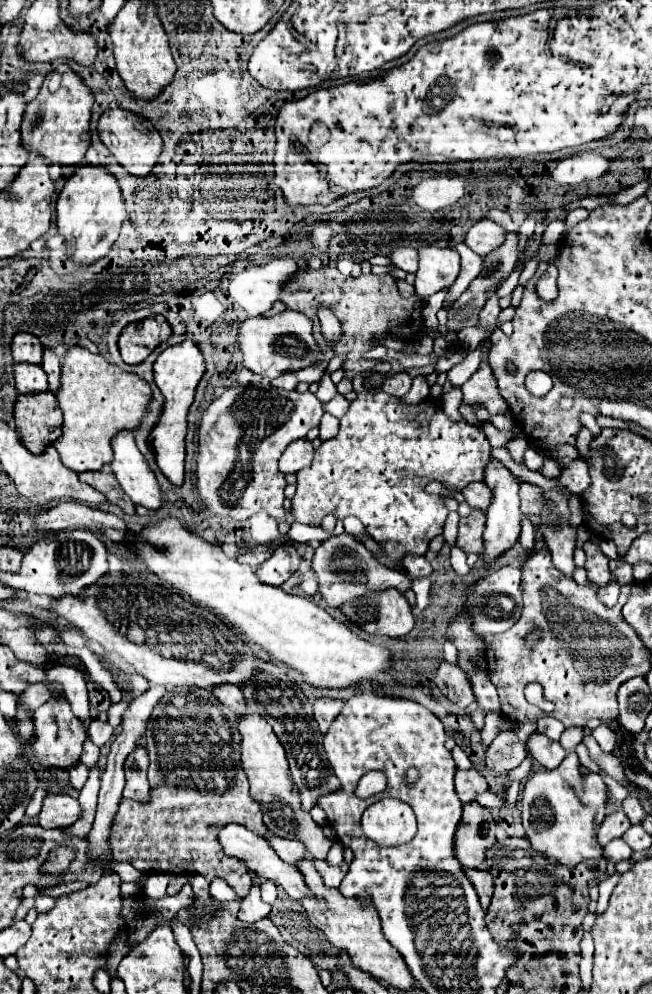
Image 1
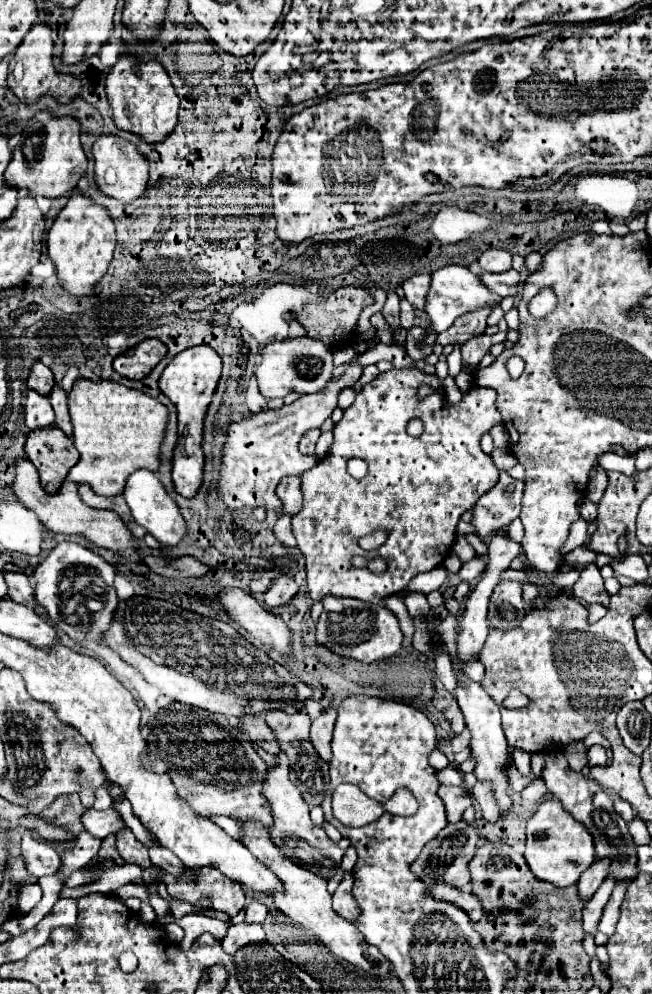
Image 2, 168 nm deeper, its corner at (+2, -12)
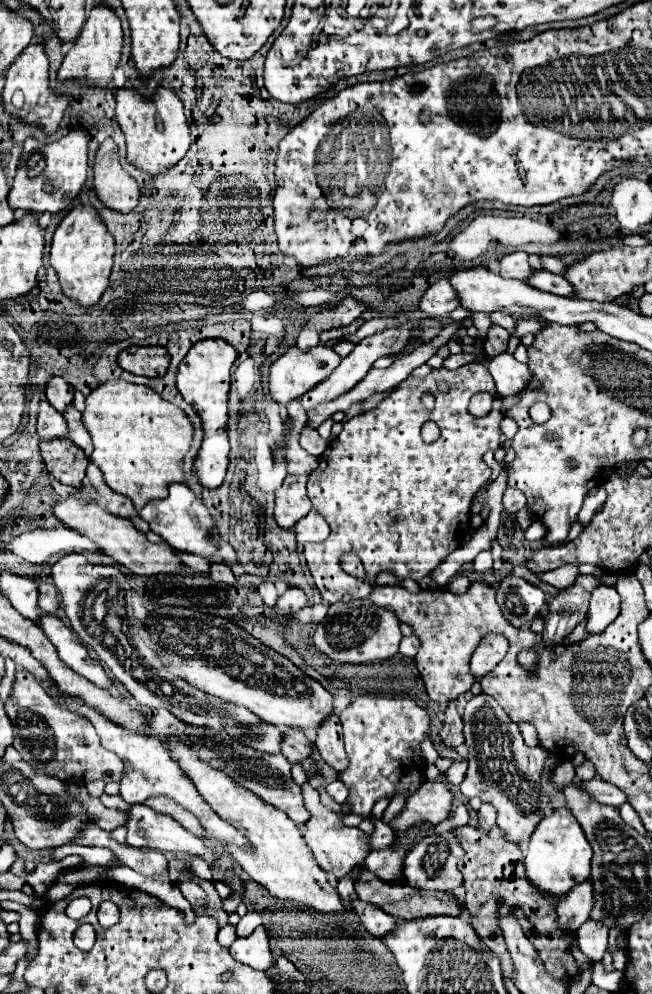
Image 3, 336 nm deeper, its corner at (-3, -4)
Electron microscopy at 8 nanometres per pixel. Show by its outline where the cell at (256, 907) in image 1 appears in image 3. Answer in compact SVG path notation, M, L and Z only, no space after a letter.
M258 926L248 938L238 938L230 946L230 954L242 964L266 972L272 966L272 954L268 948L268 934L264 926Z

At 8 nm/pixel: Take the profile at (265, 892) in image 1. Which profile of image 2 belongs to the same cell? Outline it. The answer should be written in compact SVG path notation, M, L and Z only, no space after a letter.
M259 900L249 902L249 906L245 908L245 912L247 912L247 916L245 916L247 922L265 922L265 918L267 918L267 914L269 914L267 906L261 904Z

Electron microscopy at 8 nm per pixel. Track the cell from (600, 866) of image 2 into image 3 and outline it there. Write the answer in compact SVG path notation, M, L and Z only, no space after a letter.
M586 880L556 906L558 928L568 934L576 934L578 928L588 920L592 910L592 882Z

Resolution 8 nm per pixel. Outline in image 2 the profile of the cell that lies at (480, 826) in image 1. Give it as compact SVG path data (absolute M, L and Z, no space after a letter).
M465 820L455 822L455 824L447 824L447 828L443 828L439 832L439 836L435 840L431 840L431 844L427 844L427 848L423 848L423 852L419 854L417 862L411 868L425 882L437 882L437 880L441 882L443 880L447 884L463 888L471 882L469 862L479 848L479 840L481 840L481 836L477 834L475 826L467 824Z

